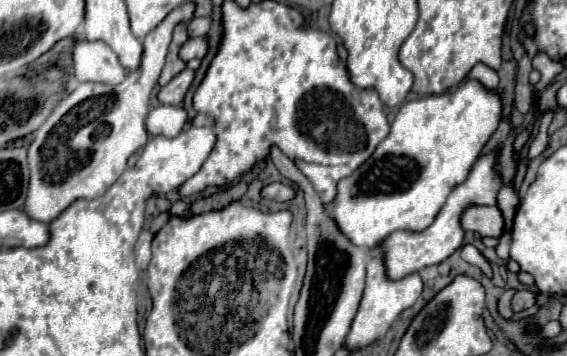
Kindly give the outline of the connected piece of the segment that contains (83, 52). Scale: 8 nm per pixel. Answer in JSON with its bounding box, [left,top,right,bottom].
[74,39,126,83]

